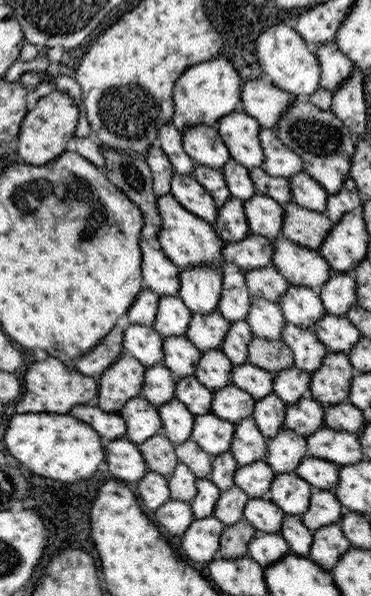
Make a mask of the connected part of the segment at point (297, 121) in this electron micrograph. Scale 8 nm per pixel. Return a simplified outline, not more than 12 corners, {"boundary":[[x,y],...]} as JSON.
{"boundary":[[294,95],[274,135],[336,194],[351,134],[331,110]]}

